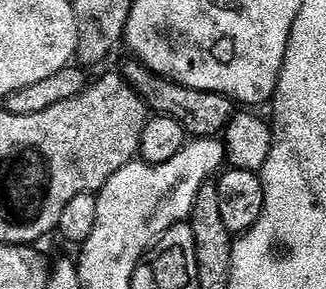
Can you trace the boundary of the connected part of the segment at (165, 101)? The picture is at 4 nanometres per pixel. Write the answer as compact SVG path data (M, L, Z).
M143 65L140 66L132 66L128 71L123 71L122 77L132 85L136 95L142 99L153 115L176 121L184 129L185 135L193 139L215 138L225 133L234 115L234 103L231 98L227 98L224 94L180 86L159 74L152 73Z

